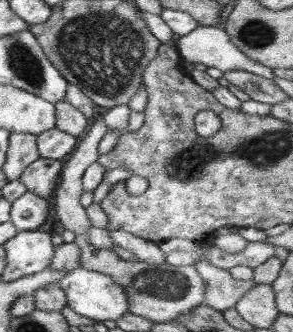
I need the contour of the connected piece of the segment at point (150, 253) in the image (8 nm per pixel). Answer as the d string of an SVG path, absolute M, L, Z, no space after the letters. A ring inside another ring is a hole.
M113 229L108 231L111 240L117 246L133 252L139 260L157 266L167 263L165 262L165 254L159 249L158 243L135 236L125 230Z

